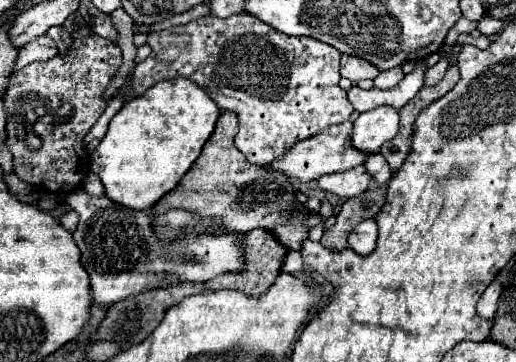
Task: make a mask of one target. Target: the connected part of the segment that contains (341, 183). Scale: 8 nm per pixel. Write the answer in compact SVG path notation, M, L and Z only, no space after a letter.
M359 165L343 173L325 175L319 179L319 185L325 193L331 193L343 199L353 199L363 195L371 187L371 175L367 173L365 165Z

